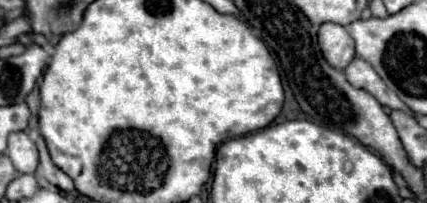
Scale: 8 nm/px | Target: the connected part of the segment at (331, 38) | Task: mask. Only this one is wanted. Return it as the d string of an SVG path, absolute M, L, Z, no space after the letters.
M331 22L321 24L319 48L323 52L323 58L337 70L345 70L345 66L355 58L353 38L339 24L331 24Z

